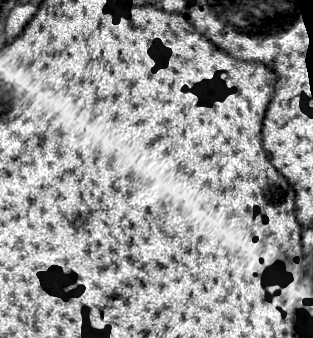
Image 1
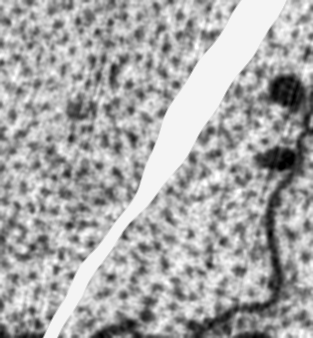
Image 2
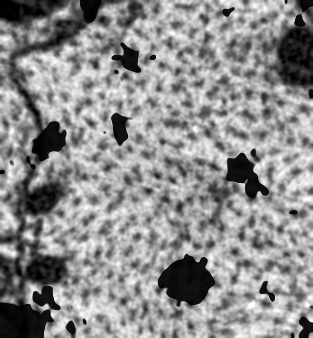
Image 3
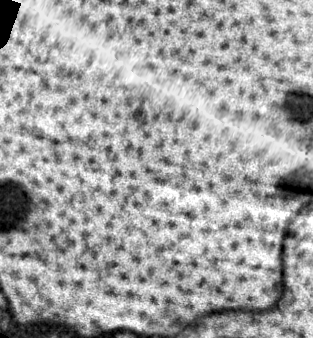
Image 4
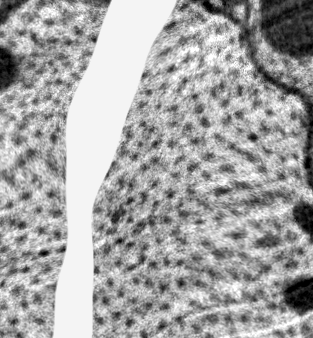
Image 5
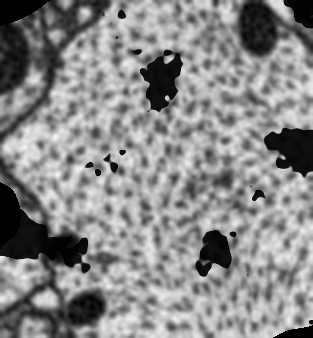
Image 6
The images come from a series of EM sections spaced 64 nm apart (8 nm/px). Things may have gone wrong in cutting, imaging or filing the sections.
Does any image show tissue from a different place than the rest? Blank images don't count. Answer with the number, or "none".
none

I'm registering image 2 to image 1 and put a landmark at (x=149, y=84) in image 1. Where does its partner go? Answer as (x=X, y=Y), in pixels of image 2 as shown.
(x=142, y=261)

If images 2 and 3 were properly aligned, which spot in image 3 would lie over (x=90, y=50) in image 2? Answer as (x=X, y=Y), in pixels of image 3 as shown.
(x=211, y=254)

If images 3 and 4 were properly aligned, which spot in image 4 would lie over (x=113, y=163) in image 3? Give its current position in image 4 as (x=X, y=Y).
(x=223, y=182)

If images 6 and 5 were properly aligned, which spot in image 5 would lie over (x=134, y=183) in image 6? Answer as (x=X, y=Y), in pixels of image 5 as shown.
(x=194, y=169)

